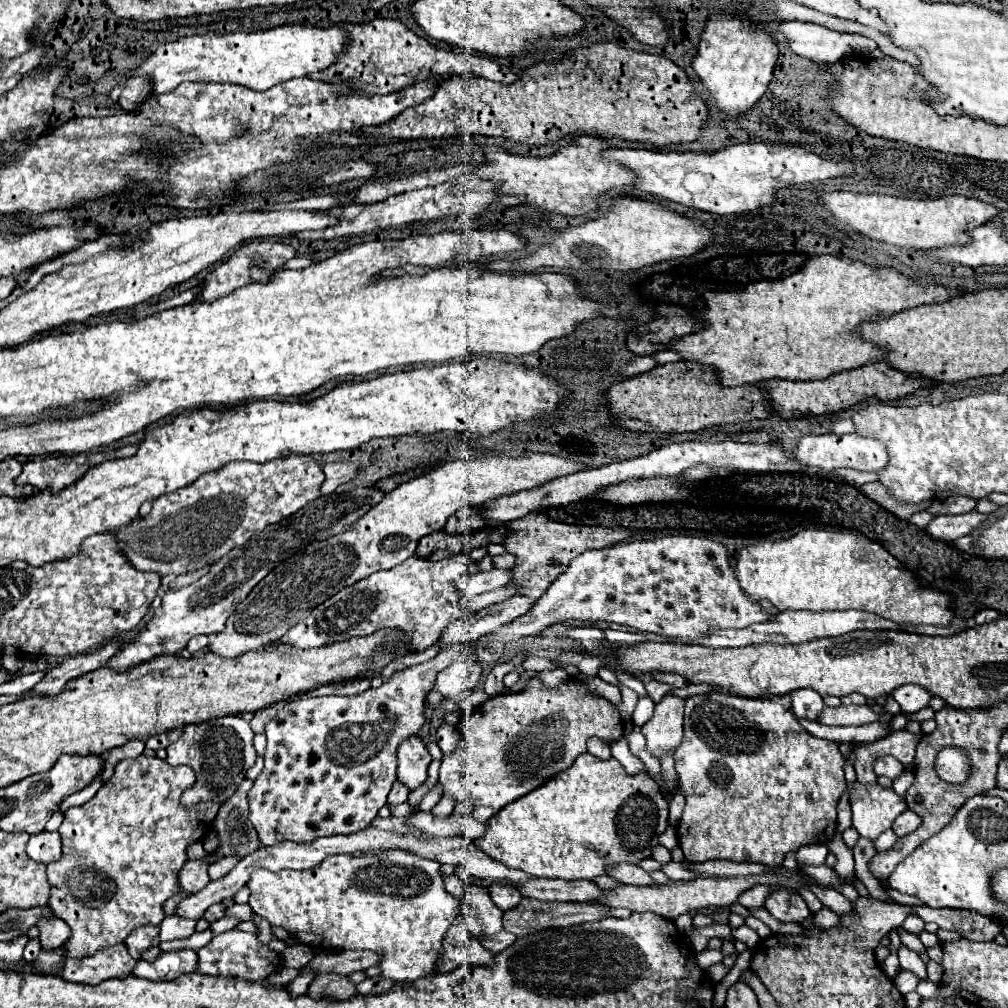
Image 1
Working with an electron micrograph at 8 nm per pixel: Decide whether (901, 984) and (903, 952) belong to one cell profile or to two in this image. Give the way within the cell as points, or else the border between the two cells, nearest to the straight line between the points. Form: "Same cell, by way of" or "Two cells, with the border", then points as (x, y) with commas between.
Two cells, with the border (903, 970), (909, 970), (909, 972), (913, 972), (913, 974), (917, 975), (920, 979)

